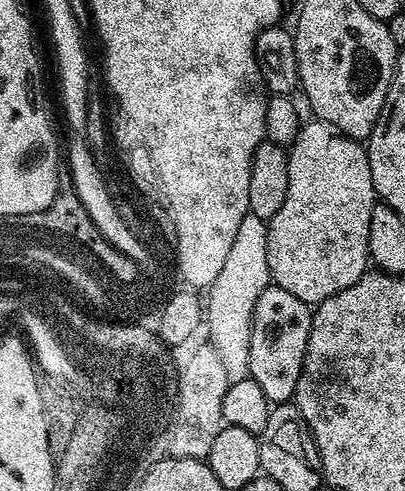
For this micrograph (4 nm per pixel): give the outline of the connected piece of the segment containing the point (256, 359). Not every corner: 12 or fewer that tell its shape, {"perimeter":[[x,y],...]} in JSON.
{"perimeter":[[259,294],[249,379],[270,405],[296,397],[313,308]]}

